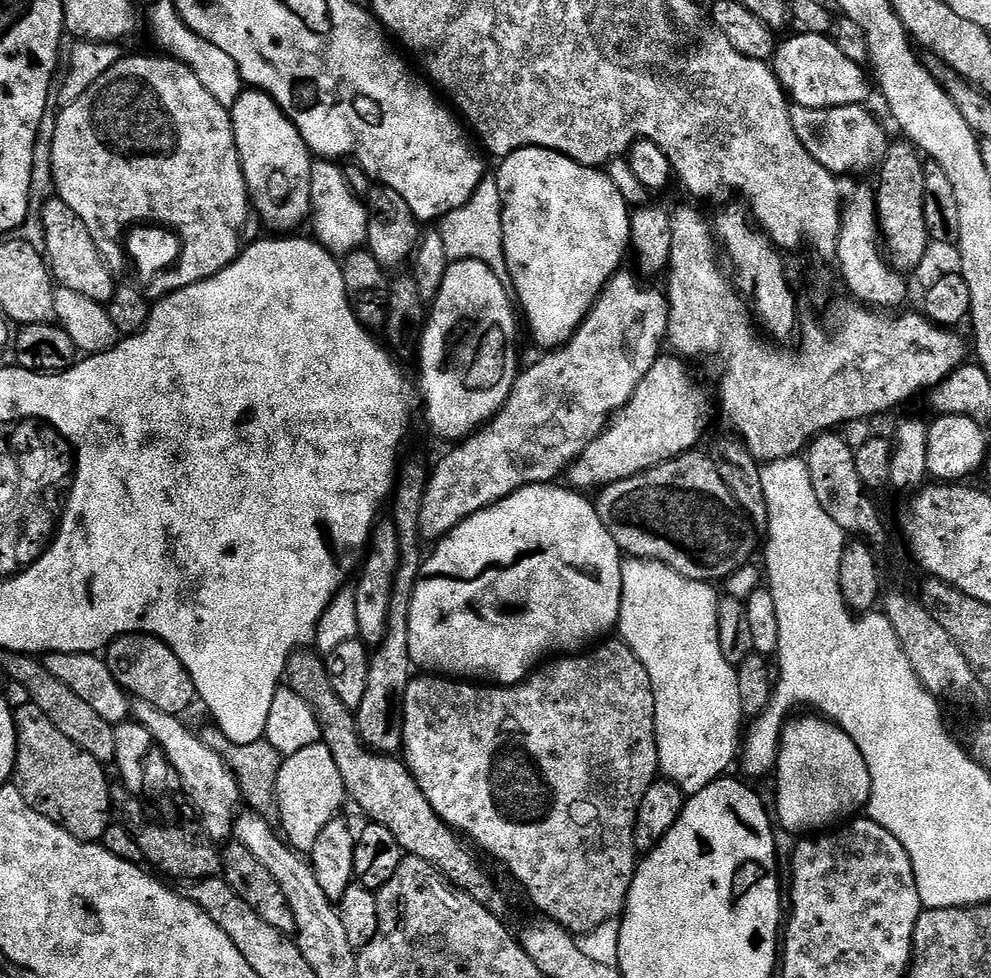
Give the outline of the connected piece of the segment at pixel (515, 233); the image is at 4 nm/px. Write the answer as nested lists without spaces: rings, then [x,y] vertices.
[[[519,148],[503,157],[499,164],[500,169],[495,169],[494,175],[504,203],[502,238],[511,287],[523,319],[524,316],[528,319],[533,338],[544,350],[557,349],[571,339],[595,305],[601,290],[621,271],[624,252],[626,256],[630,248],[630,205],[603,171],[574,162],[554,150]]]

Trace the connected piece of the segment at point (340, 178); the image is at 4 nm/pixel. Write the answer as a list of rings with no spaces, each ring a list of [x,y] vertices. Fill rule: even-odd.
[[[323,158],[317,159],[310,174],[310,198],[312,210],[310,225],[316,233],[314,239],[337,258],[365,247],[368,238],[369,209],[365,201],[357,197],[346,182],[346,174],[339,163]]]

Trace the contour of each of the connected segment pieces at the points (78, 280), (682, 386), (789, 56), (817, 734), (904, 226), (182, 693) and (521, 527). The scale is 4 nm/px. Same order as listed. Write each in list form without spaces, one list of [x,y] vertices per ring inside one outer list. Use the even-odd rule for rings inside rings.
[[[58,198],[47,200],[40,212],[42,226],[45,228],[44,255],[48,261],[48,270],[57,285],[66,290],[74,290],[82,294],[82,298],[90,298],[94,302],[107,305],[115,294],[118,281],[112,277],[109,261],[102,258],[98,246],[94,246],[94,238],[90,238],[90,230],[86,230],[86,222],[78,218]]]
[[[675,354],[658,356],[624,408],[612,416],[604,431],[567,469],[567,483],[573,489],[603,489],[619,480],[637,476],[639,472],[657,468],[659,464],[693,451],[699,445],[696,443],[704,432],[704,419],[708,416],[708,396],[696,388],[687,366]]]
[[[792,34],[789,35],[789,39],[784,41],[784,39],[777,45],[777,50],[775,55],[772,59],[772,69],[777,78],[779,79],[780,84],[783,86],[785,93],[789,96],[789,99],[797,106],[802,107],[806,109],[837,109],[838,106],[848,106],[848,105],[858,105],[858,104],[864,104],[867,103],[868,96],[870,94],[870,90],[868,88],[868,80],[864,74],[863,71],[865,69],[858,65],[852,60],[849,60],[848,57],[846,57],[842,51],[840,51],[840,48],[834,43],[832,38],[827,35],[814,35],[814,34],[806,34],[806,35],[798,35],[798,34]]]
[[[804,714],[801,720],[796,719],[789,719],[780,733],[780,753],[774,773],[775,815],[779,827],[793,834],[803,833],[800,832],[803,828],[824,830],[863,813],[868,806],[872,783],[858,746],[854,746],[852,739],[831,720],[816,714]]]
[[[893,139],[879,165],[880,184],[876,189],[876,217],[880,220],[880,234],[886,255],[893,268],[909,274],[928,256],[928,231],[924,205],[924,165],[921,153],[909,140]]]
[[[143,634],[120,636],[107,645],[107,652],[106,663],[110,674],[114,674],[129,697],[150,702],[150,706],[179,717],[183,717],[192,700],[197,699],[196,687],[186,666],[182,666],[174,650],[170,650],[170,646],[166,646],[158,637]]]
[[[555,483],[526,485],[496,504],[466,517],[460,525],[433,547],[437,548],[429,556],[427,553],[426,559],[420,566],[420,581],[416,584],[410,606],[410,658],[417,669],[441,678],[459,678],[464,682],[487,682],[492,686],[518,684],[545,658],[553,654],[579,653],[593,643],[591,640],[595,636],[607,637],[609,635],[607,632],[611,628],[613,631],[619,625],[622,598],[621,550],[614,542],[614,538],[610,538],[610,530],[602,526],[602,518],[596,513],[595,503],[584,497],[587,495],[568,486],[556,487]]]

